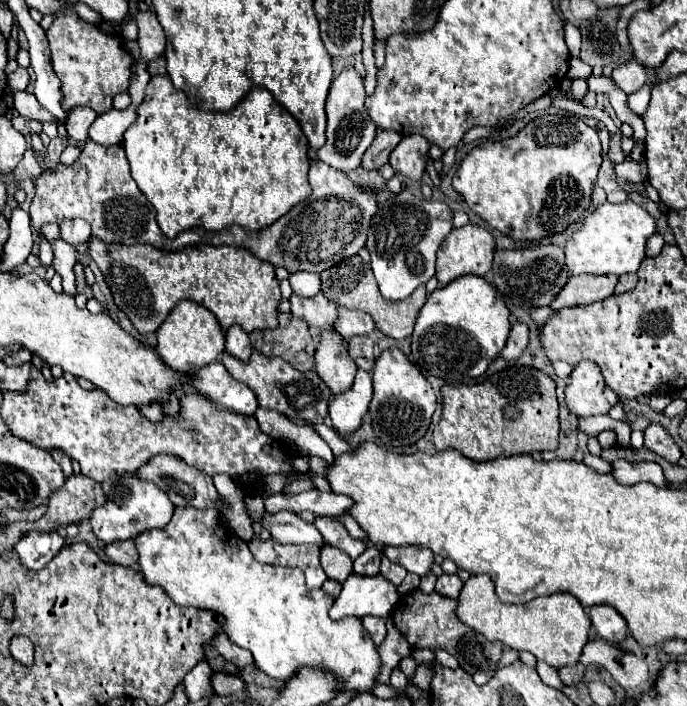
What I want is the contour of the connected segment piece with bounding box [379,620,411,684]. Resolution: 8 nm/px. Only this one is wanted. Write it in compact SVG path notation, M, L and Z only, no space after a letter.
M387 620L387 638L379 646L379 654L383 658L383 684L389 684L391 670L399 664L399 660L403 656L409 656L411 654L411 646L399 634L399 630L395 628L395 624L391 620Z

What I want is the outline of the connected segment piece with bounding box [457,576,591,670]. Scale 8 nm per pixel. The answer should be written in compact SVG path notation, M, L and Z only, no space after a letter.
M471 576L463 584L457 600L457 614L489 642L503 642L509 648L527 650L535 654L537 660L549 664L555 670L579 662L591 628L589 614L575 598L571 598L571 594L543 596L535 602L529 602L527 606L503 604L489 576Z

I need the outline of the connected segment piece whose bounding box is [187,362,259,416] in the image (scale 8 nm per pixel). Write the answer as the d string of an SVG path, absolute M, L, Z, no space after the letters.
M213 362L191 372L187 384L237 414L253 416L259 408L253 390L249 386L243 386L241 382L235 382L235 378L227 374L227 368L221 362Z

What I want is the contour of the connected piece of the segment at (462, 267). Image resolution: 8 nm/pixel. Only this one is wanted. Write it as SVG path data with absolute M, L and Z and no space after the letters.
M465 224L461 228L453 228L451 234L445 238L445 242L439 248L437 254L437 274L435 278L439 280L441 286L447 286L459 276L475 274L475 276L487 276L493 266L493 254L495 254L495 240L493 236L475 224Z

